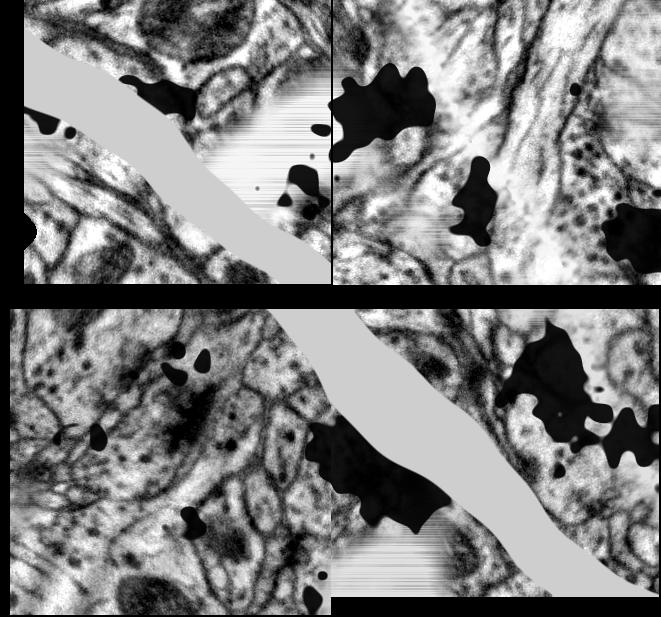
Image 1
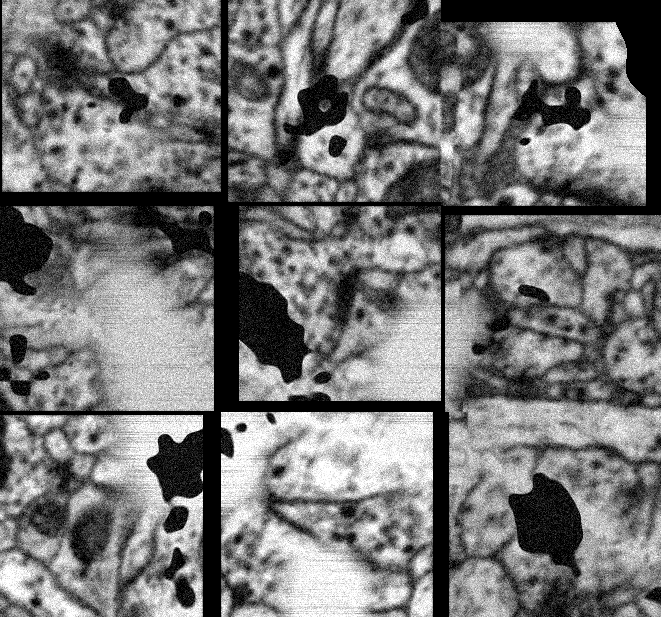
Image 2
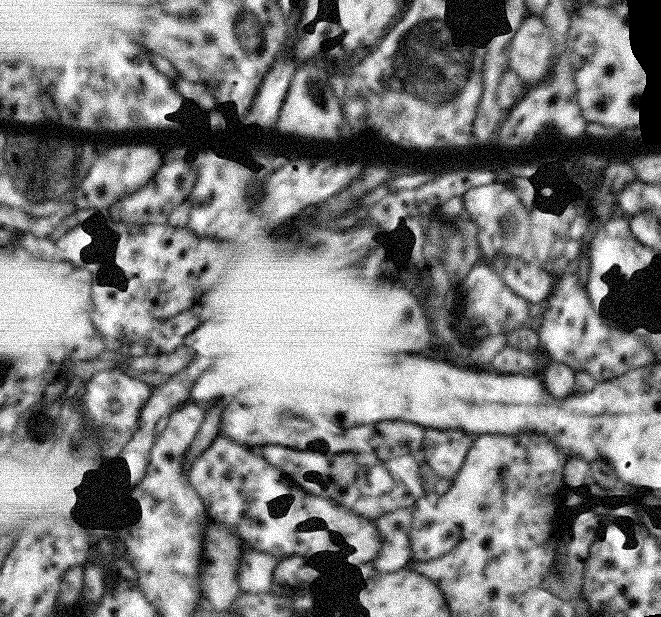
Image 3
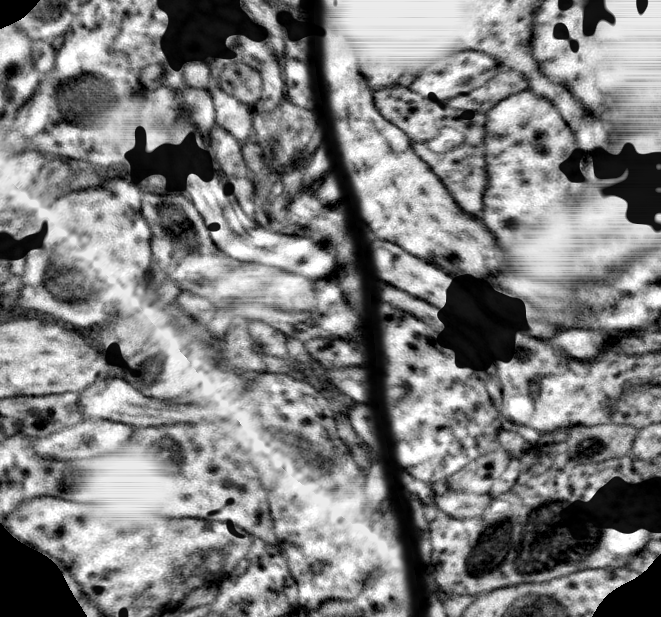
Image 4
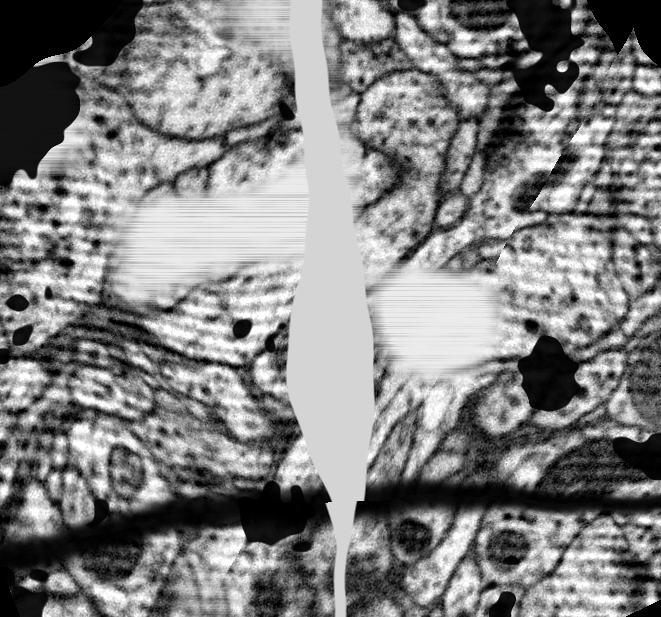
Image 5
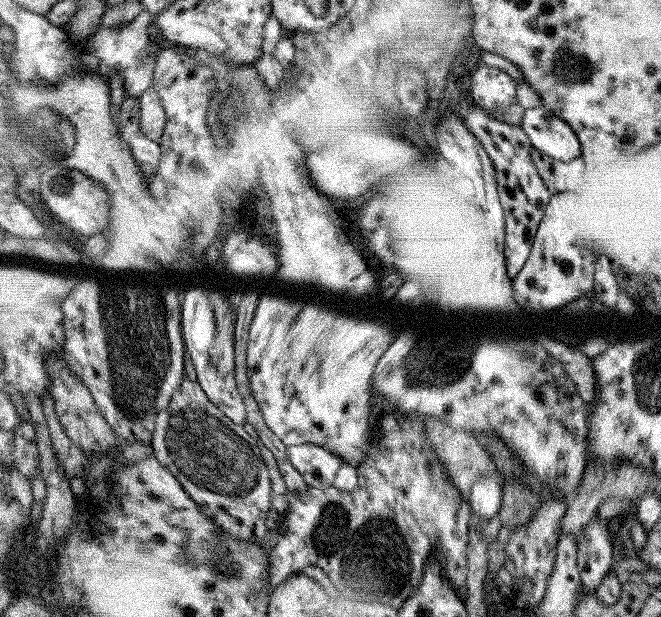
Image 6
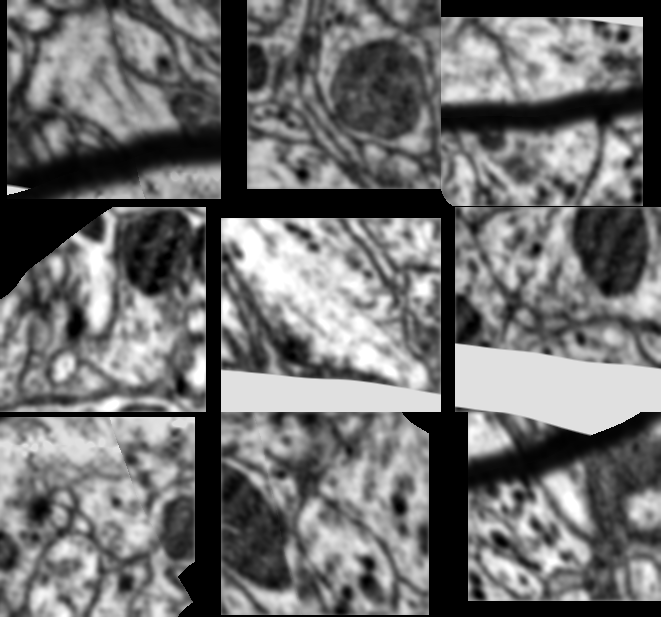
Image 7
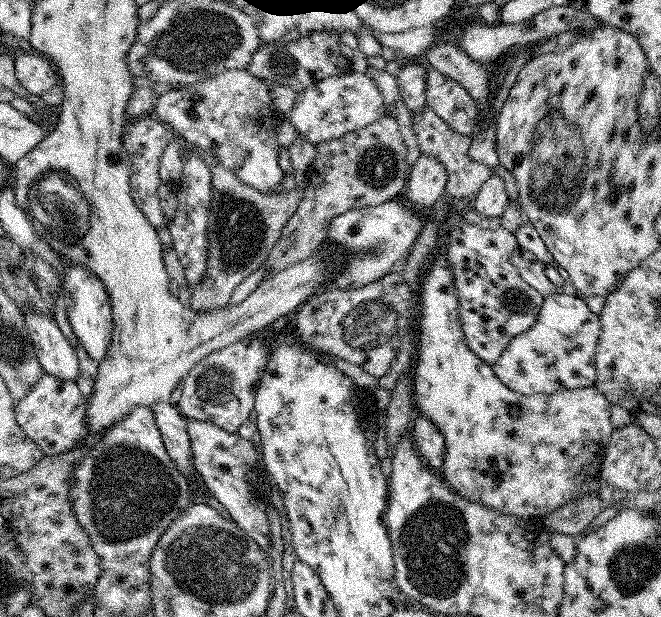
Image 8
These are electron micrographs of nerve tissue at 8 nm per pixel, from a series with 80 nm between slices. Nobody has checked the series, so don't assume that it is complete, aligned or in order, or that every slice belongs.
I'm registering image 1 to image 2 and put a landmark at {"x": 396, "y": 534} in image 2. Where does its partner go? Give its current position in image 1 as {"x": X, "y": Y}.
{"x": 600, "y": 206}

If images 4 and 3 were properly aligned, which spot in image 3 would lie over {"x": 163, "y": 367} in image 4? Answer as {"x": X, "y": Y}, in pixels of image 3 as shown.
{"x": 311, "y": 100}

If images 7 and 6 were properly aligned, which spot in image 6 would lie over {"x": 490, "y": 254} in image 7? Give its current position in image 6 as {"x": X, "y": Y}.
{"x": 577, "y": 436}

